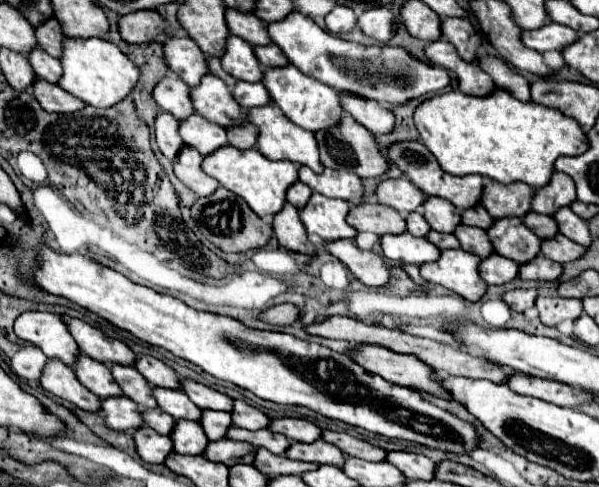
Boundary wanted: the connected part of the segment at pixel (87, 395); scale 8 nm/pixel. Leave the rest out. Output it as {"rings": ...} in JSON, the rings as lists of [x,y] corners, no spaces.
{"rings":[[[60,359],[46,361],[40,375],[40,385],[52,395],[72,401],[80,409],[94,413],[100,411],[100,397],[96,397],[92,391],[80,385],[80,381],[76,381],[76,375],[72,373],[72,367],[64,365]]]}

